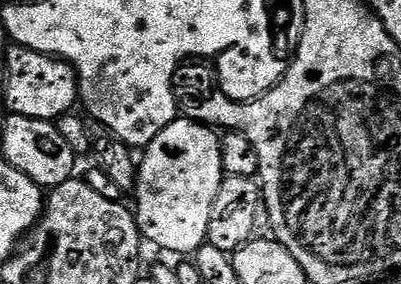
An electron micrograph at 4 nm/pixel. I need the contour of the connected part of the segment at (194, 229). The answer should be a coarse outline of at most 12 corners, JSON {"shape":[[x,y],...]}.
{"shape":[[176,119],[138,162],[139,232],[204,245],[224,179],[220,134]]}

